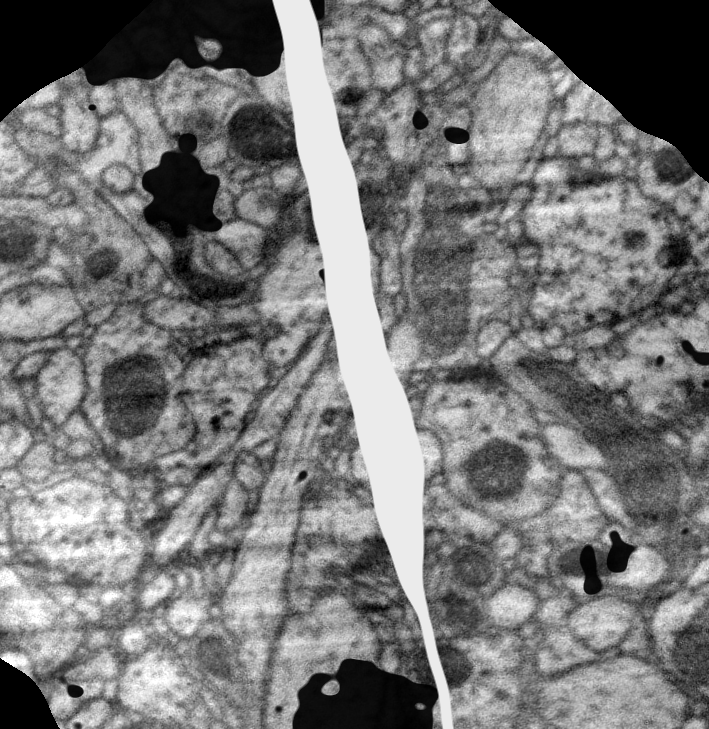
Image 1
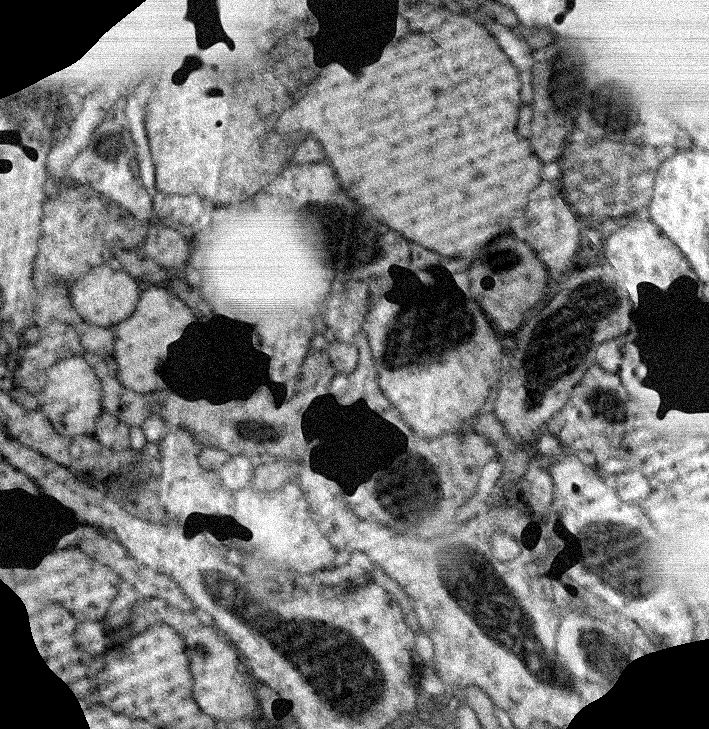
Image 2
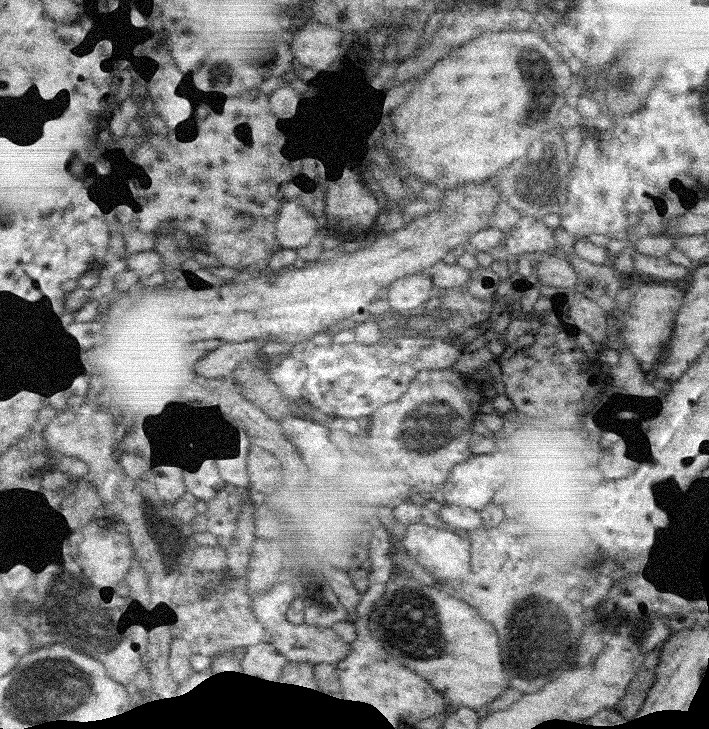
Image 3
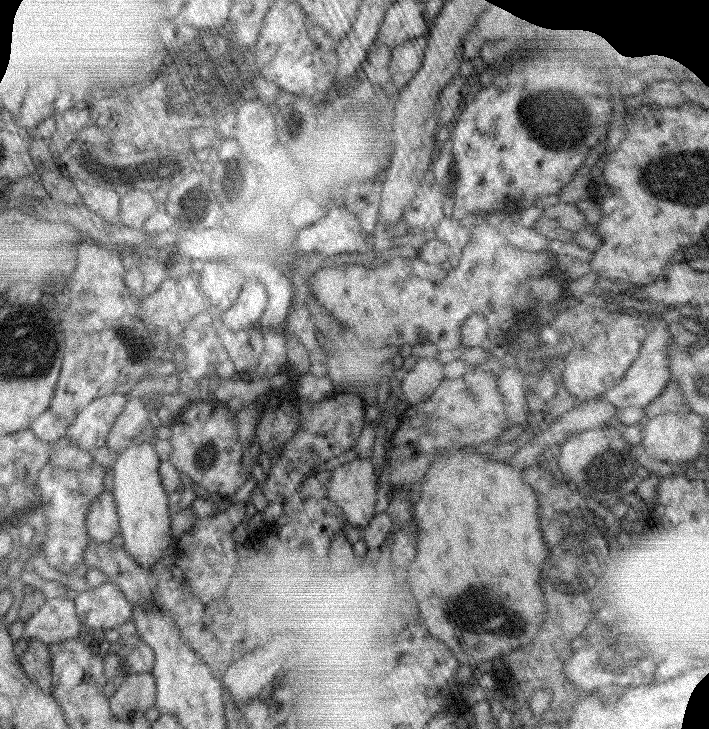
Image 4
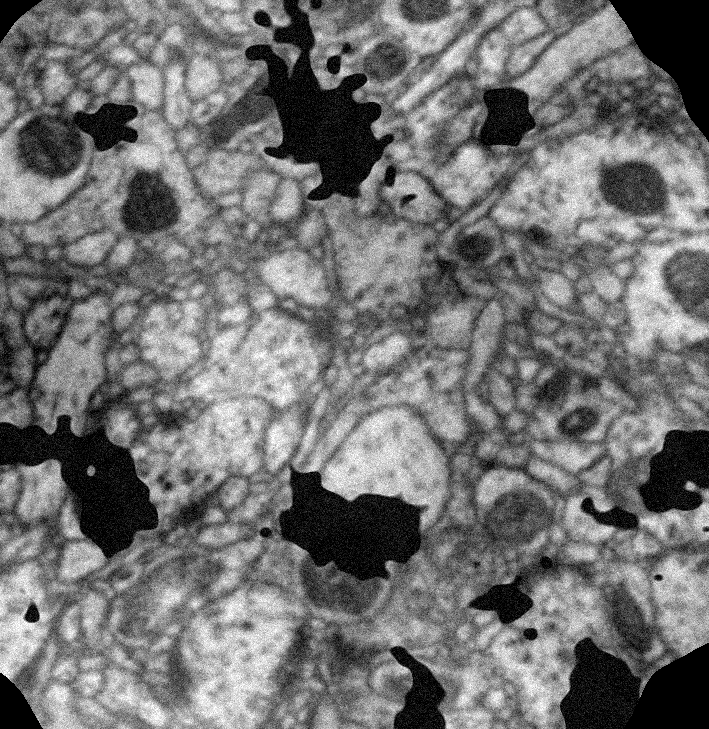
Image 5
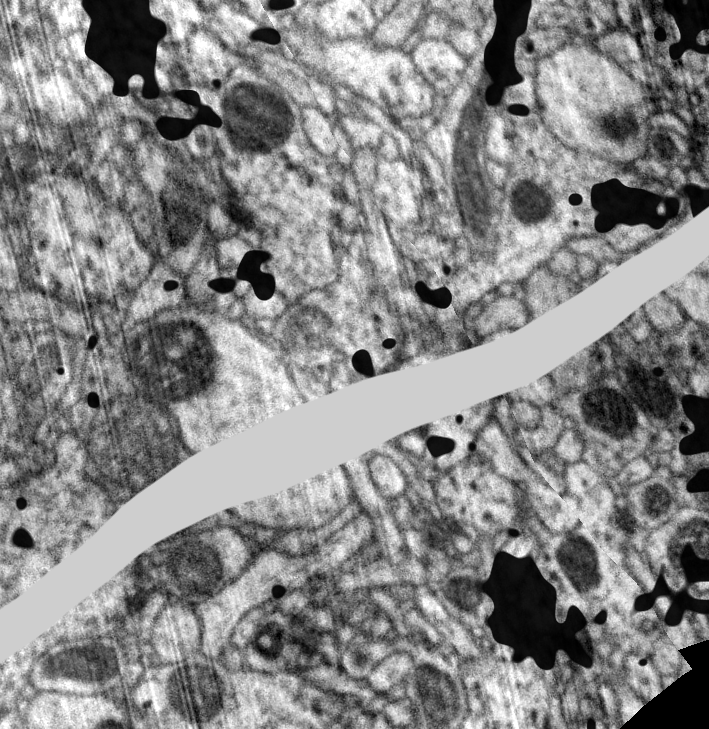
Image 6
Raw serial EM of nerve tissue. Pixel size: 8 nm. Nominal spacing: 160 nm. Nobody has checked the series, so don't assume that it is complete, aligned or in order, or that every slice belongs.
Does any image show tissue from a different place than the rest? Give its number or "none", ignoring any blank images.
2

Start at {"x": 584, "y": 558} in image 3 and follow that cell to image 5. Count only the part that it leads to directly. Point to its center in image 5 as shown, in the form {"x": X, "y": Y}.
{"x": 23, "y": 291}

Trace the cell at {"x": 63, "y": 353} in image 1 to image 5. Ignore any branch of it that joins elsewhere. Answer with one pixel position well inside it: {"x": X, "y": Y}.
{"x": 60, "y": 391}

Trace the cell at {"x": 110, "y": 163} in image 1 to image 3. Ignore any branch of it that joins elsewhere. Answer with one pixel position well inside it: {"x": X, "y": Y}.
{"x": 303, "y": 643}

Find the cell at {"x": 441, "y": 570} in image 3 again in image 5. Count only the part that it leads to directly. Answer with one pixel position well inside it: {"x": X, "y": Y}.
{"x": 91, "y": 250}

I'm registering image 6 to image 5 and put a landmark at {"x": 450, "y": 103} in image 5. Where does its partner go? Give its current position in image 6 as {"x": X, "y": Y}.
{"x": 610, "y": 580}

